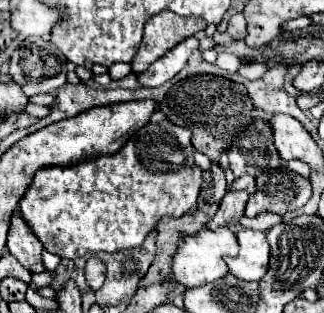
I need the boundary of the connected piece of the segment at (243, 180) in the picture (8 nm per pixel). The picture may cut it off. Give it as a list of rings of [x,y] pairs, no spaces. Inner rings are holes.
[[[242,175],[240,179],[234,179],[232,185],[230,185],[230,191],[238,191],[238,189],[244,189],[244,191],[248,191],[248,193],[252,195],[252,193],[256,191],[256,187],[254,187],[254,177]]]

